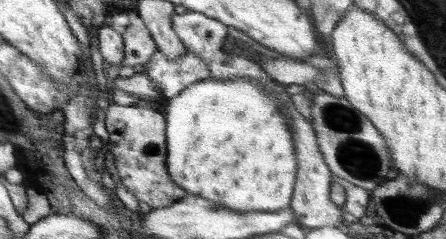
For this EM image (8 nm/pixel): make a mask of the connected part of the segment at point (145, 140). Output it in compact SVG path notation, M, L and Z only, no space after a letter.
M142 100L128 106L116 103L107 111L106 125L110 132L107 150L110 162L116 165L126 186L152 209L173 206L189 195L188 190L179 186L169 172L168 122L167 115L159 112L153 104L146 104Z

